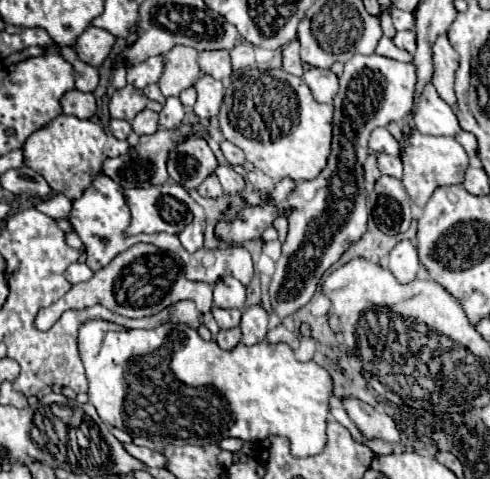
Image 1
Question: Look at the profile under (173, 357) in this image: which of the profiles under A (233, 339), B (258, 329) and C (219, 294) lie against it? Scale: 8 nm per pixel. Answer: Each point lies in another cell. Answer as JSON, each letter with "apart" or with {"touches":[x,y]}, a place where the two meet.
{"A":{"touches":[225,349]},"B":{"touches":[253,343]},"C":"apart"}

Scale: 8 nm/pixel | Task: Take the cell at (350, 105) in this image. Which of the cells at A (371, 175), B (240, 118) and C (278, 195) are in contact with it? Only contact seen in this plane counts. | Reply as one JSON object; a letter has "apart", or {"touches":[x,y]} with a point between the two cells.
{"A":{"touches":[363,171]},"B":{"touches":[330,148]},"C":{"touches":[288,194]}}

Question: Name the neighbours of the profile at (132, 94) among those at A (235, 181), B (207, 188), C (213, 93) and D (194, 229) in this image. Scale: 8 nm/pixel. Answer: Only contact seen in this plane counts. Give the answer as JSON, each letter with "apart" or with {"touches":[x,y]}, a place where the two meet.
{"A":"apart","B":"apart","C":"apart","D":"apart"}

